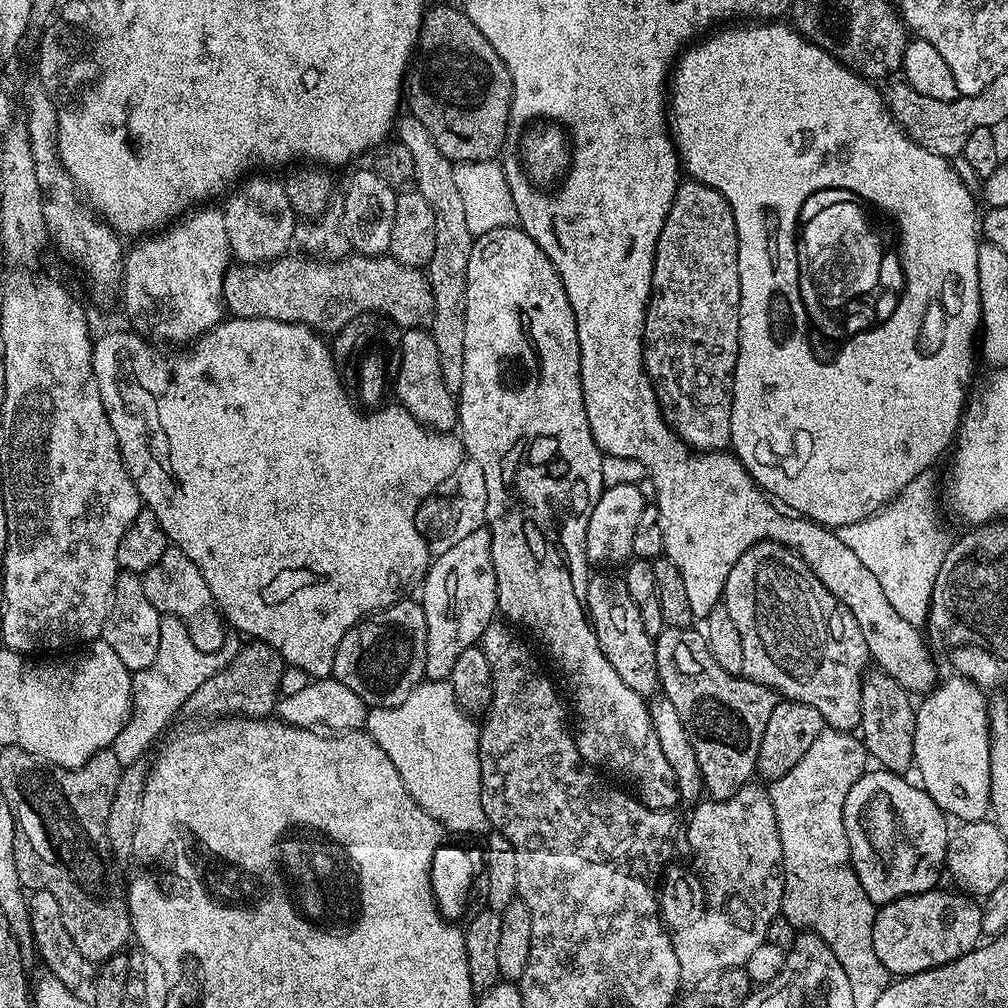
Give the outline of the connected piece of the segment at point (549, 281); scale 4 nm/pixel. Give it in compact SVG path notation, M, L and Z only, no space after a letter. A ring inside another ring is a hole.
M519 226L490 230L486 234L475 237L470 250L470 262L466 262L466 278L468 279L466 282L466 338L464 339L466 354L462 354L462 390L458 393L458 435L464 444L467 459L478 462L486 478L488 501L484 511L484 524L488 533L492 535L492 561L496 575L496 606L499 615L505 621L513 625L521 624L526 631L533 632L537 642L548 651L553 666L564 675L564 680L568 683L568 692L576 703L577 714L589 724L585 732L575 733L578 754L584 761L601 773L613 772L614 775L621 776L625 780L623 781L625 785L633 784L636 787L635 795L646 807L659 812L675 809L680 804L678 782L674 778L674 770L670 770L670 762L666 762L666 754L662 754L662 746L658 746L658 734L654 734L652 729L645 697L639 692L630 690L626 682L618 678L618 670L614 670L614 666L606 662L606 654L602 654L598 646L596 629L586 607L586 590L590 579L590 565L586 554L586 526L590 526L590 514L594 514L594 506L605 489L602 482L604 456L600 447L594 442L594 434L590 434L590 418L586 418L580 377L578 330L574 310L570 306L570 298L566 298L562 278L550 262L550 258L542 254L538 242L534 242L534 238L527 236Z

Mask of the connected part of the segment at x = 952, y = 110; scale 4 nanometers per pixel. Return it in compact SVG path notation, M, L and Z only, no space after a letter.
M891 84L887 85L888 92L886 88L886 103L892 111L892 117L915 144L921 144L934 154L945 158L959 157L966 146L966 138L970 138L974 130L997 127L992 121L992 96L983 96L979 92L973 96L959 96L950 102L938 102L938 98L926 98L926 94L918 94L918 90L909 84Z

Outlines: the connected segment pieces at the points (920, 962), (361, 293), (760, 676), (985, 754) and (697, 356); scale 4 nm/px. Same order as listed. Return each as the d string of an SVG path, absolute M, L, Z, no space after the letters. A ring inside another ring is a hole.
M940 891L903 896L877 907L872 927L874 954L878 954L878 962L882 962L893 977L914 975L943 964L953 964L981 943L981 905L959 891Z
M285 254L270 264L233 263L224 274L224 306L233 317L241 320L266 318L291 324L304 324L321 334L335 334L352 320L367 317L368 312L381 312L389 316L401 329L424 328L434 311L434 294L427 275L419 268L399 264L390 254L362 256L349 254L329 262L324 258Z
M772 540L750 546L750 550L746 550L746 554L734 562L734 570L730 570L730 578L726 578L722 606L730 618L734 618L738 634L742 634L743 675L774 689L777 697L814 706L829 728L837 728L839 732L852 732L860 728L862 698L859 694L852 696L852 705L848 712L844 712L844 680L852 676L852 664L844 660L844 652L867 653L862 626L858 626L858 618L854 618L854 614L850 614L850 610L846 610L846 606L834 598L834 594L830 594L830 590L793 548L775 544Z
M955 674L949 675L949 680L941 679L931 692L923 697L924 700L915 705L916 725L914 726L914 768L920 771L919 783L924 791L934 798L934 802L949 817L957 816L957 821L982 820L989 815L992 803L990 802L990 738L988 737L988 701L985 689L979 688L974 682Z
M688 178L676 190L654 254L652 293L644 319L644 370L659 389L664 419L693 450L718 452L731 445L732 379L738 362L740 279L734 214L717 188Z

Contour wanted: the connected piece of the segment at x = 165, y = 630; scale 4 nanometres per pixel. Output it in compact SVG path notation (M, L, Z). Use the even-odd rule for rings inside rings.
M175 616L161 617L157 657L146 670L133 673L131 714L110 749L122 768L143 759L146 750L163 732L168 722L179 715L180 708L186 699L190 698L190 694L194 694L207 678L213 677L235 658L240 649L240 642L233 637L226 637L217 651L206 653L194 646L185 621Z

